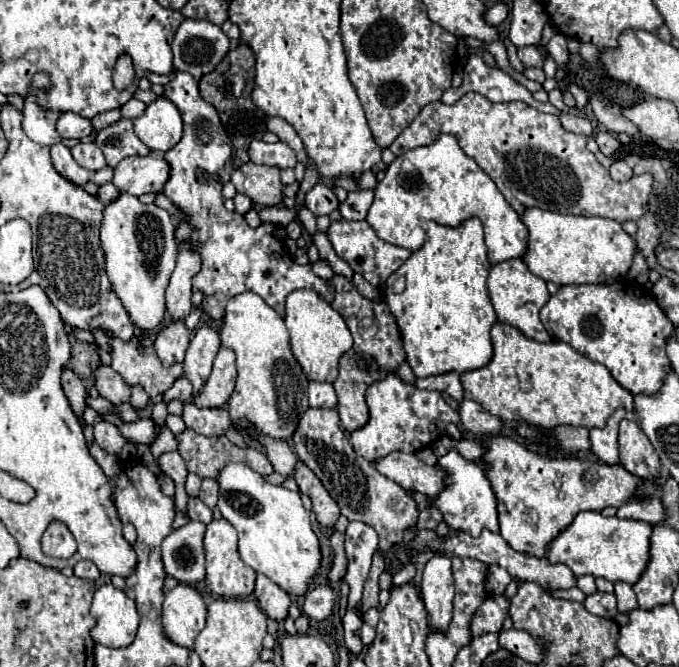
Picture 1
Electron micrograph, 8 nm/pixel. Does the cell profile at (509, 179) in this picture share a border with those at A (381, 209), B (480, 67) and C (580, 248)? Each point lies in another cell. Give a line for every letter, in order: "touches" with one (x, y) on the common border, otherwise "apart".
A: touches (469, 158)
B: touches (499, 101)
C: touches (572, 214)

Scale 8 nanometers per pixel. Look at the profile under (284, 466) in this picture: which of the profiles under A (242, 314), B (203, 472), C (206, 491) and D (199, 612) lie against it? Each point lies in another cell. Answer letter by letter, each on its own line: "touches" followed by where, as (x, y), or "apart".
A: touches (271, 438)
B: touches (267, 457)
C: apart
D: apart

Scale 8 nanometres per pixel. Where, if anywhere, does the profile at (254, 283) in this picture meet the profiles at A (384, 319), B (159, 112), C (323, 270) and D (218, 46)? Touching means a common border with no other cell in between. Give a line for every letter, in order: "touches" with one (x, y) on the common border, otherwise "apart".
A: touches (333, 291)
B: touches (181, 118)
C: touches (316, 274)
D: touches (189, 74)

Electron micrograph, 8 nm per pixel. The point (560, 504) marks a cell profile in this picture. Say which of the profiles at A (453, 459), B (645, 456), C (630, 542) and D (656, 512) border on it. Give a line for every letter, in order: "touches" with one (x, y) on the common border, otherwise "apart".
A: touches (495, 498)
B: touches (631, 472)
C: touches (569, 524)
D: touches (628, 502)

